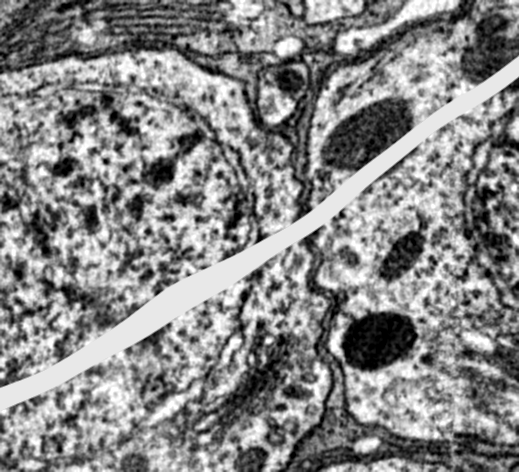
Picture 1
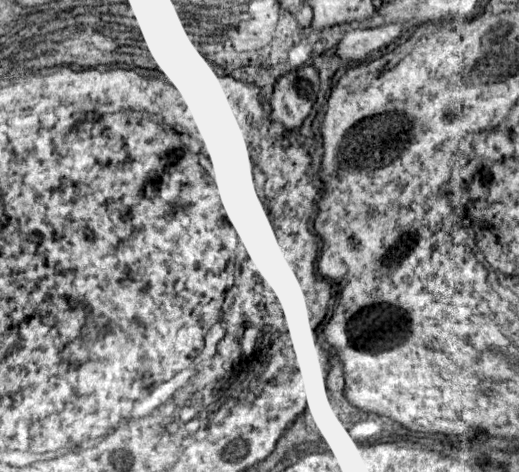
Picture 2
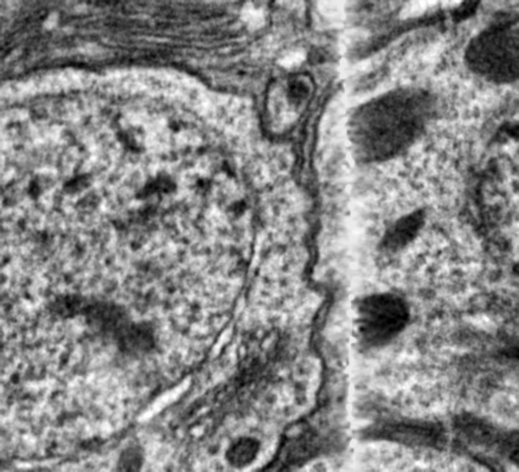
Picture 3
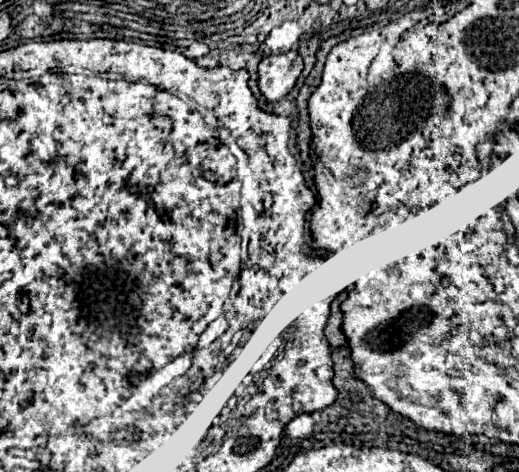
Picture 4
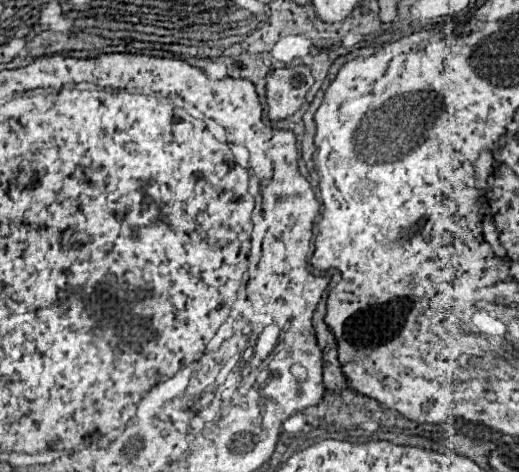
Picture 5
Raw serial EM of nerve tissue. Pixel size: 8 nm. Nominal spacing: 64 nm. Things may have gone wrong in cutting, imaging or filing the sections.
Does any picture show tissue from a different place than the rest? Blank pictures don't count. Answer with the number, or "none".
none

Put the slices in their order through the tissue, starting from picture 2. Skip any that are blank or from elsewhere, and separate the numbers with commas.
2, 1, 3, 5, 4

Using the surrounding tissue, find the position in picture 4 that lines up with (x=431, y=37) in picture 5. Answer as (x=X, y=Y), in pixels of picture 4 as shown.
(x=417, y=21)

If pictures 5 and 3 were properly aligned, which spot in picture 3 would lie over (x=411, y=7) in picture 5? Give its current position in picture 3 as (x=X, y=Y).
(x=411, y=0)

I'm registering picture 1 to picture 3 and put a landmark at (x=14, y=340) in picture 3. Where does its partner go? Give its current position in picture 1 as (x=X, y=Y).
(x=11, y=328)

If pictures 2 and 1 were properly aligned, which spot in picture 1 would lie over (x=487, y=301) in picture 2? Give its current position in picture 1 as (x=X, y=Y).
(x=490, y=312)

